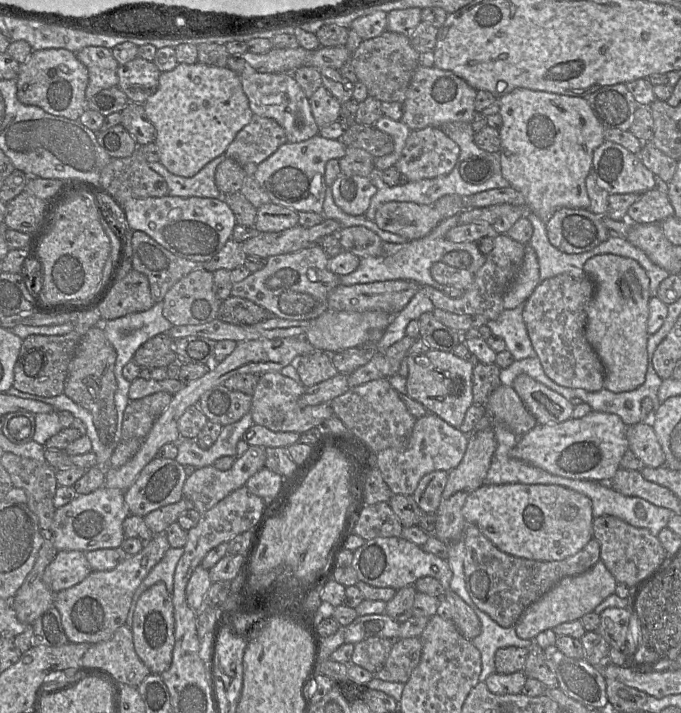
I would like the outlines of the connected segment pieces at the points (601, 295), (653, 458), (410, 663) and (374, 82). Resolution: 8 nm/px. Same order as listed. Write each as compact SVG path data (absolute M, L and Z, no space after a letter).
M599 254L588 259L583 271L594 284L594 295L585 313L585 337L605 367L603 387L614 393L640 387L648 367L647 322L650 280L641 265L631 258Z
M647 423L627 427L629 449L641 461L643 467L665 466L665 455L653 428Z
M419 637L392 640L392 648L383 667L373 673L375 678L405 684L419 664L422 645Z
M385 31L378 37L362 41L349 63L358 82L367 88L369 96L380 102L403 103L412 76L420 65L419 55L407 36Z

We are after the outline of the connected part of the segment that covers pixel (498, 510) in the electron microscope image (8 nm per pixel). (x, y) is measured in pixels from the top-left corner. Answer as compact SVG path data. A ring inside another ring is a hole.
M482 484L466 499L462 515L467 524L477 526L500 551L537 561L559 561L579 552L593 538L592 503L574 490L554 484Z

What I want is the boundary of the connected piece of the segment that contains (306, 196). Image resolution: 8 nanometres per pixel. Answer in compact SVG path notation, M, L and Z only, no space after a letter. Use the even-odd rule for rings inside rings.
M316 135L298 143L285 143L262 161L253 174L260 188L267 193L271 203L295 212L314 212L323 216L326 195L325 167L328 161L339 160L346 153L345 144Z

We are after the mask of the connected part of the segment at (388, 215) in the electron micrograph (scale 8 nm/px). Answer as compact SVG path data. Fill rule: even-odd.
M386 202L376 211L374 222L387 232L417 240L428 235L441 221L434 205Z

